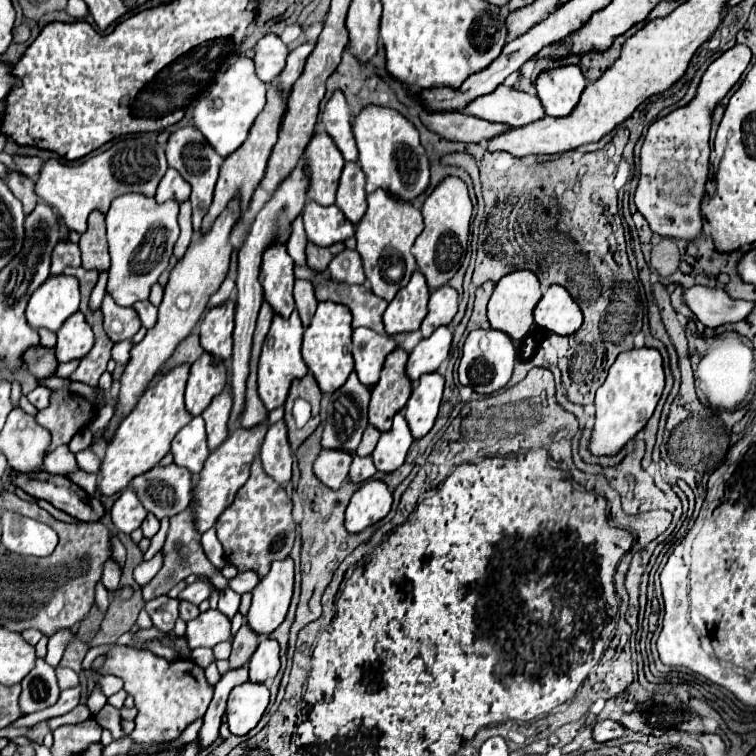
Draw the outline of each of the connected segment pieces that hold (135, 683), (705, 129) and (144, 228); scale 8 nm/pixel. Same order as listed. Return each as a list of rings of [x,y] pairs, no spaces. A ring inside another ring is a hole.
[[[123,645],[107,651],[107,661],[99,673],[111,673],[125,681],[125,691],[133,695],[135,707],[139,711],[131,737],[133,741],[141,743],[167,743],[179,737],[187,725],[205,715],[215,689],[215,685],[207,681],[205,669],[191,659],[167,661],[165,657],[159,657],[151,651],[129,649]]]
[[[737,43],[735,47],[727,49],[719,59],[715,59],[707,67],[707,71],[701,77],[701,83],[697,87],[695,97],[685,107],[679,107],[679,109],[671,111],[669,115],[651,123],[647,137],[645,137],[645,143],[643,143],[643,149],[641,149],[641,173],[639,173],[639,187],[635,193],[635,205],[643,213],[643,217],[647,219],[653,233],[659,233],[661,237],[673,237],[673,239],[685,239],[685,241],[693,241],[701,235],[701,231],[703,231],[701,201],[703,201],[705,183],[709,177],[709,153],[711,153],[709,151],[709,131],[711,131],[713,109],[727,95],[727,91],[739,81],[741,73],[747,69],[749,61],[751,61],[751,49],[747,45]],[[671,159],[677,161],[677,165],[667,165],[667,169],[663,173],[661,163],[671,161]]]
[[[129,193],[113,199],[107,211],[107,241],[111,253],[109,283],[107,289],[115,303],[131,307],[135,301],[147,299],[151,285],[167,269],[173,255],[173,245],[179,239],[179,201],[165,201],[157,205],[155,197],[141,197],[141,193]]]

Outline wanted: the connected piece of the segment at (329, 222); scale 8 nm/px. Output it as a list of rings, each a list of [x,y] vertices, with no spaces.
[[[315,201],[307,203],[303,209],[303,223],[307,239],[319,247],[343,243],[355,235],[355,225],[335,205],[321,207]]]

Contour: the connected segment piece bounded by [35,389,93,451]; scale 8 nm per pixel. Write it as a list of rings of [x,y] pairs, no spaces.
[[[59,389],[51,397],[51,405],[37,413],[37,423],[51,431],[51,451],[63,443],[69,443],[73,435],[83,429],[93,417],[93,403],[77,393]]]

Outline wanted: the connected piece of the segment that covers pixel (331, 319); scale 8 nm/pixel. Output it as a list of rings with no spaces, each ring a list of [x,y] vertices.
[[[321,301],[317,313],[311,319],[311,325],[303,335],[303,359],[309,371],[315,375],[323,393],[337,391],[353,371],[351,355],[351,313],[345,305],[333,301]]]

